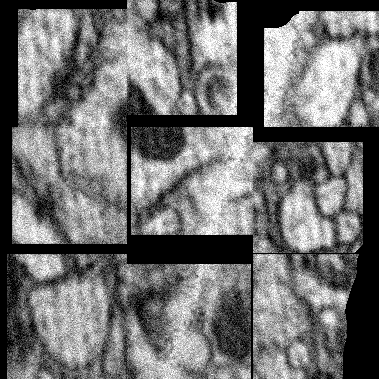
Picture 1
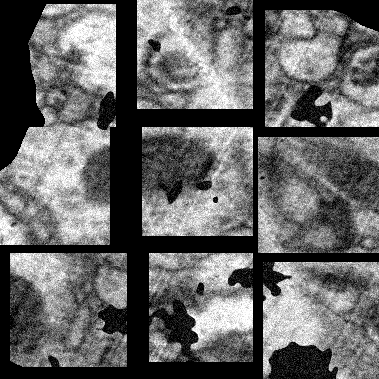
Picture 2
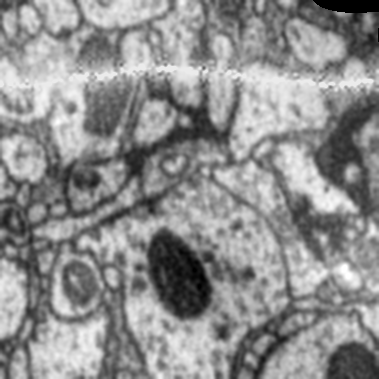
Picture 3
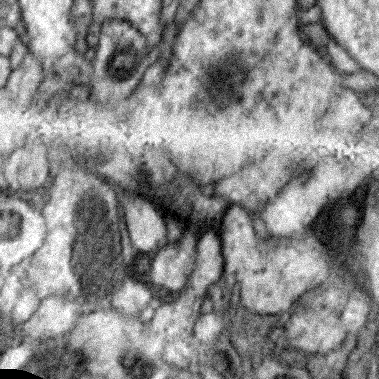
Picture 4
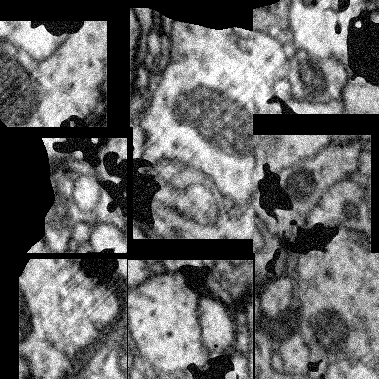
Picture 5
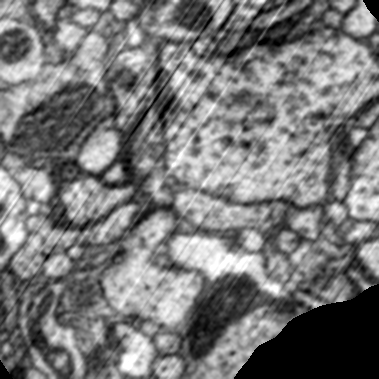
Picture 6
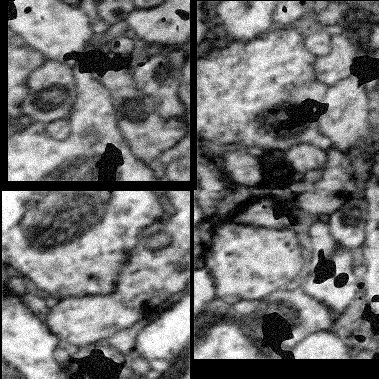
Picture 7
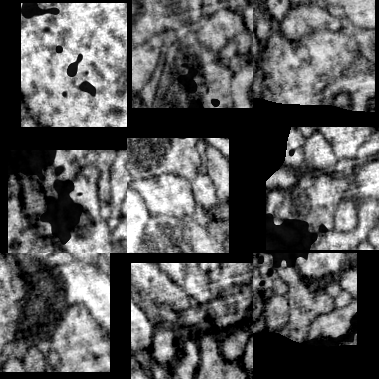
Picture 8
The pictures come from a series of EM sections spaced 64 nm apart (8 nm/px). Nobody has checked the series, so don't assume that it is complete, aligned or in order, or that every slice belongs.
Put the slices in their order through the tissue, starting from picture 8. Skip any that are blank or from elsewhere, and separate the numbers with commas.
8, 6, 4, 3, 2, 1, 7, 5

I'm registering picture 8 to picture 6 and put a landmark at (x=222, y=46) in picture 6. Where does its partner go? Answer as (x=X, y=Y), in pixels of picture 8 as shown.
(x=36, y=207)

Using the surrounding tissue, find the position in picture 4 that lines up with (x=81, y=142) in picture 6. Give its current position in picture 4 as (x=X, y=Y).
(x=125, y=232)

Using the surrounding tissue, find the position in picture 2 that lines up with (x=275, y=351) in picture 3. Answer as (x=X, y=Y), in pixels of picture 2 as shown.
(x=27, y=239)

